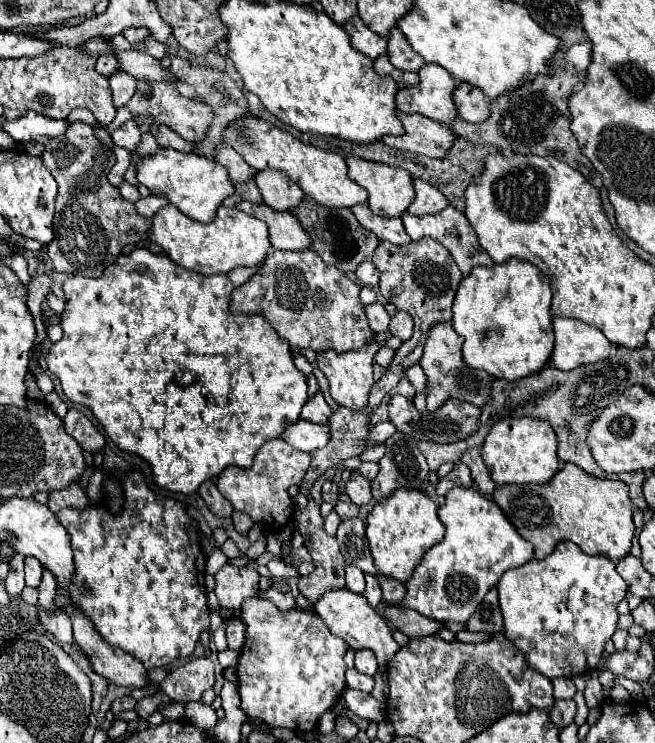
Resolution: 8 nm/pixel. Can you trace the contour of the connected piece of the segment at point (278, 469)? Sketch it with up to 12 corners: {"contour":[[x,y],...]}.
{"contour":[[283,439],[251,469],[227,467],[217,487],[253,523],[283,529],[311,455]]}

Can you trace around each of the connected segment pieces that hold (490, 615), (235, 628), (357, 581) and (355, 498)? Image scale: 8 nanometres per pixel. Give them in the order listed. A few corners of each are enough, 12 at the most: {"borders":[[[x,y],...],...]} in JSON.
{"borders":[[[495,587],[467,621],[467,629],[501,633]],[[233,619],[227,627],[229,649],[239,651],[245,641],[243,621]],[[355,565],[345,567],[347,589],[365,591],[365,573]],[[351,473],[345,493],[357,505],[367,505],[371,479]]]}

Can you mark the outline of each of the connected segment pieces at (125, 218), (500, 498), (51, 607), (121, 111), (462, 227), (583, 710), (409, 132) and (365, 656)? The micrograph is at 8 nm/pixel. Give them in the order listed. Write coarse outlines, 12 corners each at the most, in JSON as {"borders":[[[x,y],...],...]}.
{"borders":[[[75,121],[45,147],[59,185],[55,271],[97,279],[141,217],[107,181],[115,155]],[[565,463],[493,493],[545,559],[559,541],[629,555],[629,487]],[[43,569],[37,607],[55,615],[55,577]],[[171,83],[151,85],[117,109],[111,129],[131,115],[199,143],[215,119],[207,103],[195,103]],[[455,207],[415,217],[405,231],[443,243],[463,275],[495,265]],[[583,692],[574,696],[577,711],[574,722],[581,726],[586,723],[589,708]],[[399,113],[405,135],[389,147],[443,159],[457,139],[451,125]],[[371,649],[355,651],[355,669],[365,675],[377,673]]]}

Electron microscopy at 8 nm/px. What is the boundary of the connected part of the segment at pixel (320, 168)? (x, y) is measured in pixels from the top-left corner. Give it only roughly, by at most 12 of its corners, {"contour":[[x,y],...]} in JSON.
{"contour":[[257,117],[225,139],[253,169],[283,171],[323,207],[369,193],[341,155]]}

